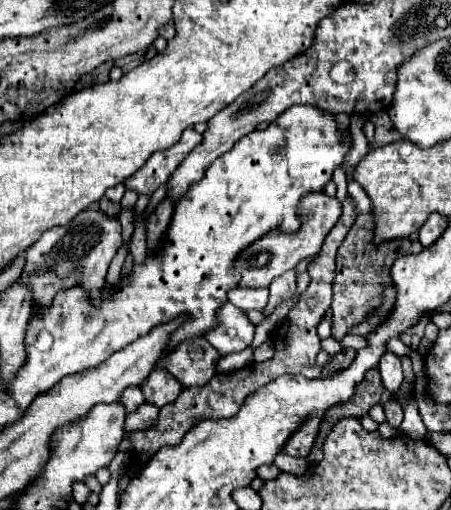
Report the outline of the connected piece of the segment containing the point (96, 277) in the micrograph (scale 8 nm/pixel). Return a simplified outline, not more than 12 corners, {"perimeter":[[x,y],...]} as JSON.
{"perimeter":[[84,210],[26,250],[34,308],[82,284],[100,298],[122,246],[116,216]]}

